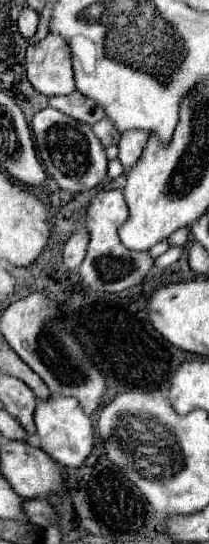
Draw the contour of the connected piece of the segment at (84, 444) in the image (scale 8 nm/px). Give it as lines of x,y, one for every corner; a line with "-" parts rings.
53,393
49,399
37,399
35,407
35,427
39,437
39,447
57,463
67,467
79,467
87,459
93,449
93,423
83,413
79,401
75,397
65,397

